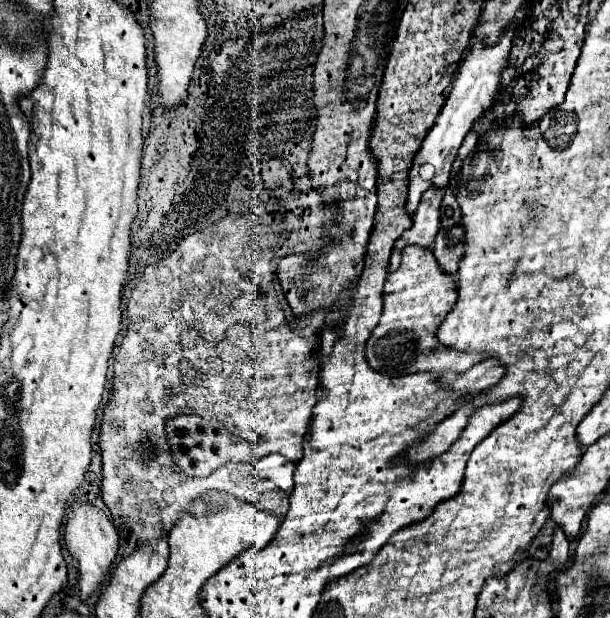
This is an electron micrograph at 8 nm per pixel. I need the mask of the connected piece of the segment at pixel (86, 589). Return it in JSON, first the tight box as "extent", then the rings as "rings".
{"extent":[65,504,119,602],"rings":[[[73,504],[67,526],[65,526],[65,544],[73,560],[77,562],[79,572],[79,596],[85,602],[107,578],[111,564],[115,562],[117,550],[119,550],[119,534],[115,530],[115,524],[111,518],[91,504]]]}

